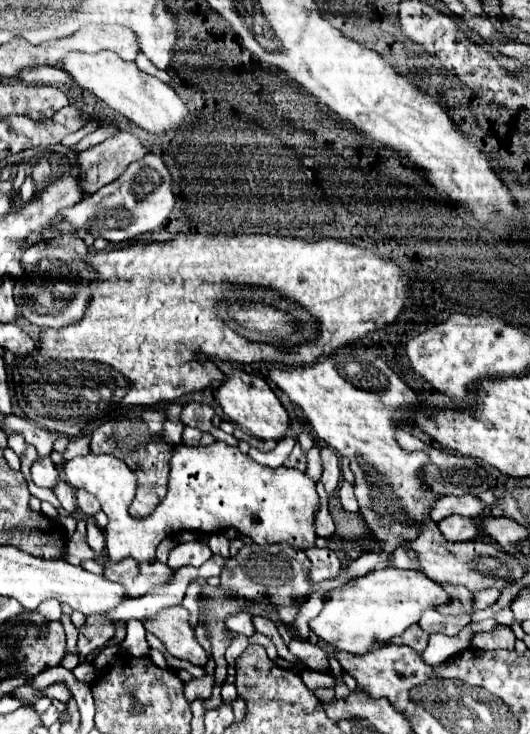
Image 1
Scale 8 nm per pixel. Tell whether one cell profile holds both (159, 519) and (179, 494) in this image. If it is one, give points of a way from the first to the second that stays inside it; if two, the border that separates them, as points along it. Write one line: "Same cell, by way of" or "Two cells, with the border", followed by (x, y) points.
Same cell, by way of (175, 511)

